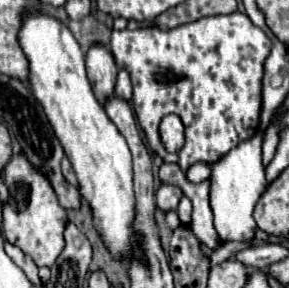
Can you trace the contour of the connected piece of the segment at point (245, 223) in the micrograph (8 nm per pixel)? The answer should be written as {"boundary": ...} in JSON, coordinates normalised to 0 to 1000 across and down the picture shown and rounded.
{"boundary":[[[893,455],[872,483],[851,483],[844,497],[789,524],[789,538],[761,552],[761,566],[734,573],[727,719],[740,740],[740,795],[754,802],[761,837],[851,837],[879,823],[879,719],[927,649],[907,580],[907,497],[913,455]]]}

